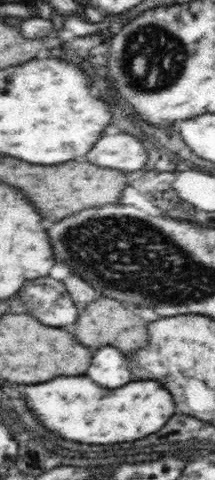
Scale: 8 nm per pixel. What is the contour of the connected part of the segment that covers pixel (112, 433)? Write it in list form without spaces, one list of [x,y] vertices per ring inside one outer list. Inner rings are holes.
[[[56,377],[52,381],[46,381],[40,385],[30,385],[26,393],[28,393],[30,405],[34,407],[36,415],[42,419],[42,423],[46,423],[46,427],[56,431],[64,439],[70,439],[76,443],[90,443],[90,445],[126,443],[126,441],[142,439],[150,433],[160,431],[176,413],[172,395],[168,395],[168,391],[158,381],[132,381],[132,383],[126,383],[124,387],[118,387],[112,391],[112,389],[96,385],[90,377]]]

